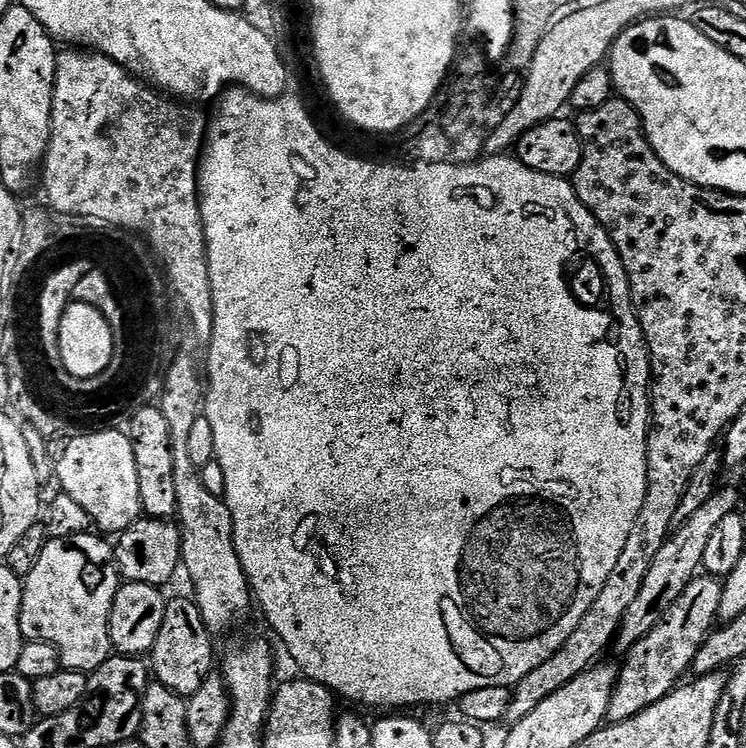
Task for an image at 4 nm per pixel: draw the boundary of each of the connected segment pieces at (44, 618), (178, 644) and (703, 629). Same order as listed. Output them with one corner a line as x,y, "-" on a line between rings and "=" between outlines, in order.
92,535
71,536
61,540
49,539
37,565
30,570
28,576
23,577
24,593
20,607
20,629
25,641
45,640
46,643
53,644
60,651
60,663
65,669
85,674
95,672
113,655
110,614
116,591
122,583
113,545
107,544
103,535
=
195,599
168,600
166,618
162,622
158,642
152,647
150,653
150,668
155,679
178,696
192,697
213,671
212,641
214,641
214,636
208,631
208,626
203,621
=
707,574
697,575
686,586
686,590
674,602
674,606
664,615
664,623
659,624
646,638
632,647
628,660
618,672
616,690
608,707
611,723
626,722
642,710
654,706
666,694
670,694
689,675
698,650
704,645
718,620
722,602
722,584
717,577

